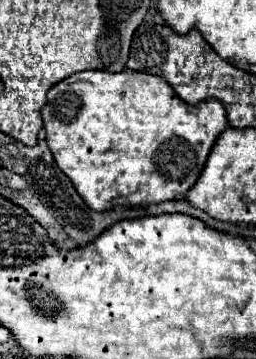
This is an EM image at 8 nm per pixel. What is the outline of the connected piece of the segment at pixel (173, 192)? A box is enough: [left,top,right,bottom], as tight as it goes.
[41,69,229,211]

